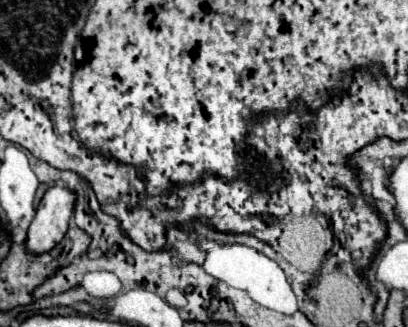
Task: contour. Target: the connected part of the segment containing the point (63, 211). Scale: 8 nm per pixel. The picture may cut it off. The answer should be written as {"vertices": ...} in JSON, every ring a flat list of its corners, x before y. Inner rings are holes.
{"vertices":[[56,184,46,190,38,204,36,216,28,228,26,248,32,254,52,250,66,234,76,206,76,192,68,186]]}

